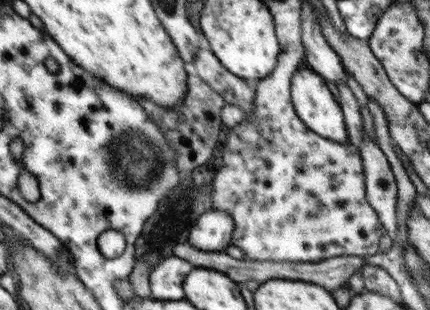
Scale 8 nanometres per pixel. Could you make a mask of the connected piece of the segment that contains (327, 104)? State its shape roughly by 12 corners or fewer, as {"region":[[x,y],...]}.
{"region":[[318,73],[292,76],[294,109],[310,131],[349,142],[341,105]]}

